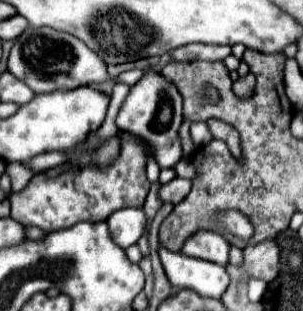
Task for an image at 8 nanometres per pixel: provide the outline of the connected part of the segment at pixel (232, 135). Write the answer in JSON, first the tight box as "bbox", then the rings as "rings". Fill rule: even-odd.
{"bbox":[209,118,241,158],"rings":[[[211,118],[209,122],[209,128],[211,128],[211,134],[213,138],[219,138],[223,140],[229,150],[235,158],[241,158],[241,146],[240,146],[240,137],[239,132],[231,124],[223,122],[223,120],[217,120],[217,118]]]}

